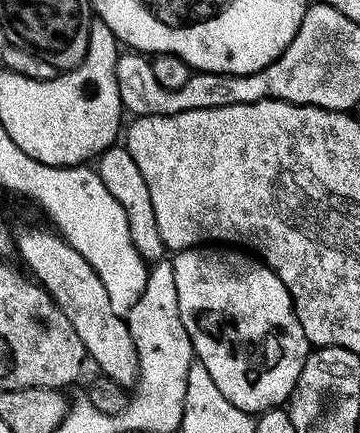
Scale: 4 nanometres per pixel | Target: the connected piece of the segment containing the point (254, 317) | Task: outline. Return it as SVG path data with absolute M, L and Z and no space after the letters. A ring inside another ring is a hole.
M219 247L181 249L172 260L173 279L177 283L179 318L191 340L198 364L213 375L217 391L252 415L282 406L295 390L301 367L309 352L307 336L291 306L291 296L281 279L262 260L250 261L243 251L222 253ZM257 335L263 337L263 349L257 350Z

